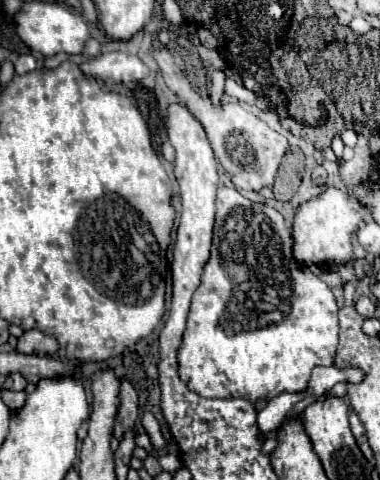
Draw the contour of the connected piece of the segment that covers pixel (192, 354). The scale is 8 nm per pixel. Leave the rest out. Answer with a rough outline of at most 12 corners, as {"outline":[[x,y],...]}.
{"outline":[[220,187],[178,347],[208,399],[332,365],[338,305],[284,217]]}

